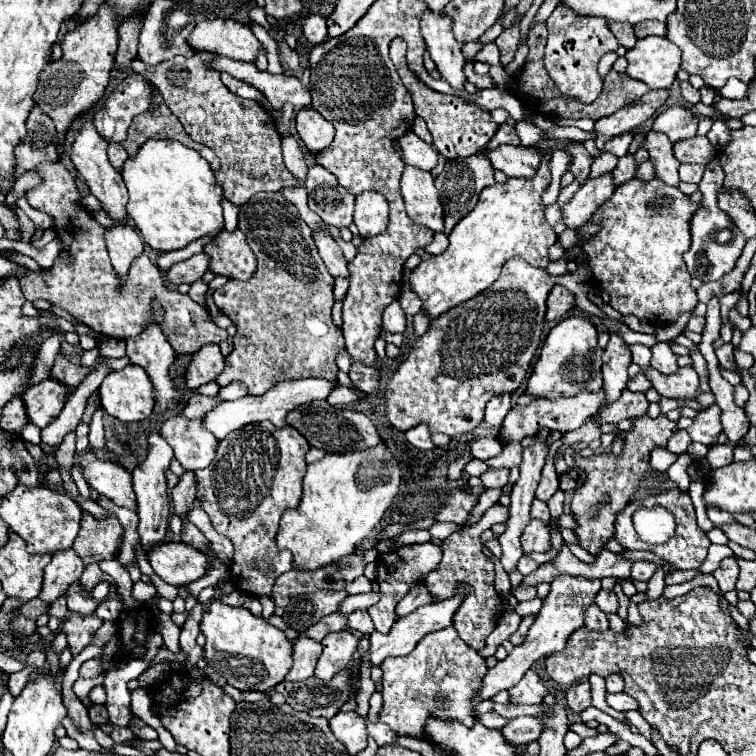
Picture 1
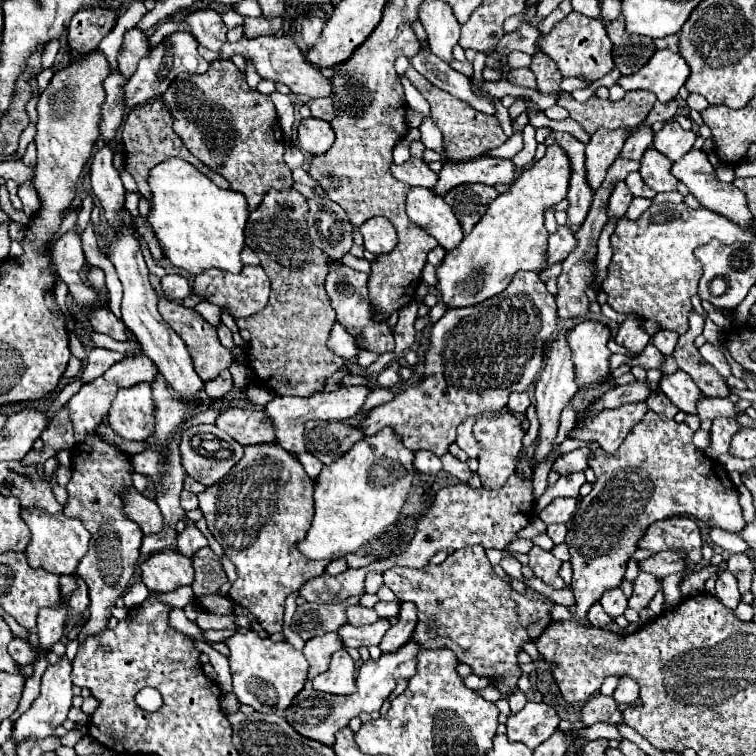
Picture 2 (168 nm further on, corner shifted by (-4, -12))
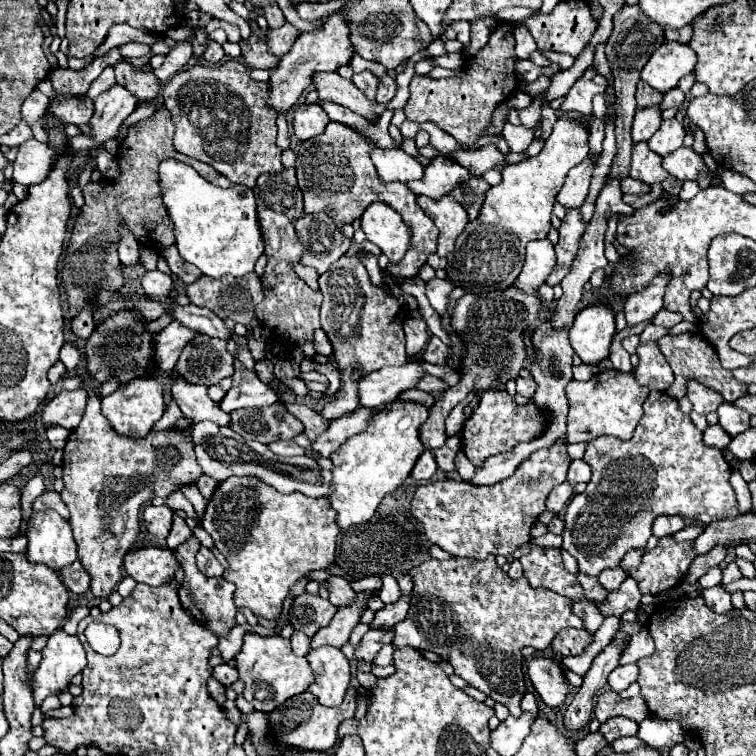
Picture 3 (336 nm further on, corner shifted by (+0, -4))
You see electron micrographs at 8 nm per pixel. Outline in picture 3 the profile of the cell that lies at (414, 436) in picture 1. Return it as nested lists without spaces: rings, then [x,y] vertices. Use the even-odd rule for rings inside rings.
[[[425,450],[423,456],[421,456],[421,460],[415,464],[411,476],[413,476],[415,480],[431,480],[435,472],[437,472],[437,464],[435,464],[435,460],[433,460],[433,454],[431,454],[429,450]]]

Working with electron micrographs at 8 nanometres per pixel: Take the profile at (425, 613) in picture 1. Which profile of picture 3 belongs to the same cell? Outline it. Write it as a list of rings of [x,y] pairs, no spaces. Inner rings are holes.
[[[349,688],[343,704],[337,708],[323,708],[315,700],[315,696],[311,696],[309,692],[303,692],[303,696],[293,696],[291,700],[287,700],[287,704],[281,704],[275,712],[269,714],[269,730],[271,730],[273,740],[281,746],[289,746],[289,748],[297,748],[297,750],[325,752],[327,748],[331,748],[335,744],[339,724],[343,720],[355,716],[355,708],[357,708],[355,696],[357,696],[357,690]]]

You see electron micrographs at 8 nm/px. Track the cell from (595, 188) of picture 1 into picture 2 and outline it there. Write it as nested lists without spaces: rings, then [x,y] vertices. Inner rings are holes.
[[[563,224],[557,228],[557,232],[549,234],[549,264],[555,264],[555,262],[561,262],[565,260],[573,250],[577,248],[577,238],[575,238],[575,232]]]

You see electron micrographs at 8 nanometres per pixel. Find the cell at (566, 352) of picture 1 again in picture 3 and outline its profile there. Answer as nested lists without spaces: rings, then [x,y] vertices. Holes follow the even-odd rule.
[[[605,304],[583,308],[575,316],[569,332],[573,350],[585,364],[599,364],[609,356],[609,344],[615,334],[615,314]]]

